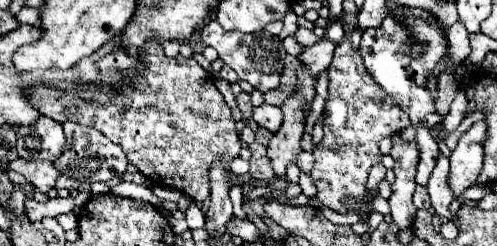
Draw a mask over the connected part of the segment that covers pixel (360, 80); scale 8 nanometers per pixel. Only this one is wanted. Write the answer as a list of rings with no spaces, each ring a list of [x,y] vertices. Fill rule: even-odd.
[[[349,40],[337,44],[327,74],[329,96],[323,110],[325,136],[313,150],[315,164],[311,170],[311,178],[319,188],[317,198],[323,202],[323,206],[331,208],[333,212],[345,214],[345,198],[365,198],[369,168],[381,162],[381,138],[405,130],[411,124],[411,120],[407,118],[407,114],[403,114],[403,110],[399,110],[399,106],[395,106],[395,100],[373,80],[373,76],[363,66],[359,52],[351,46]]]

